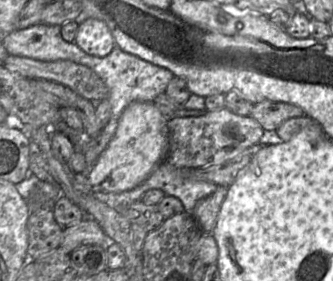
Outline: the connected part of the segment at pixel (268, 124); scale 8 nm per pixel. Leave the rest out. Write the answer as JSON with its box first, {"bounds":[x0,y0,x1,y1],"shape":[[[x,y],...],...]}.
{"bounds":[251,100,305,132],"shape":[[[264,100],[253,104],[251,116],[265,132],[275,132],[286,120],[304,116],[305,112],[298,106],[285,102]]]}

